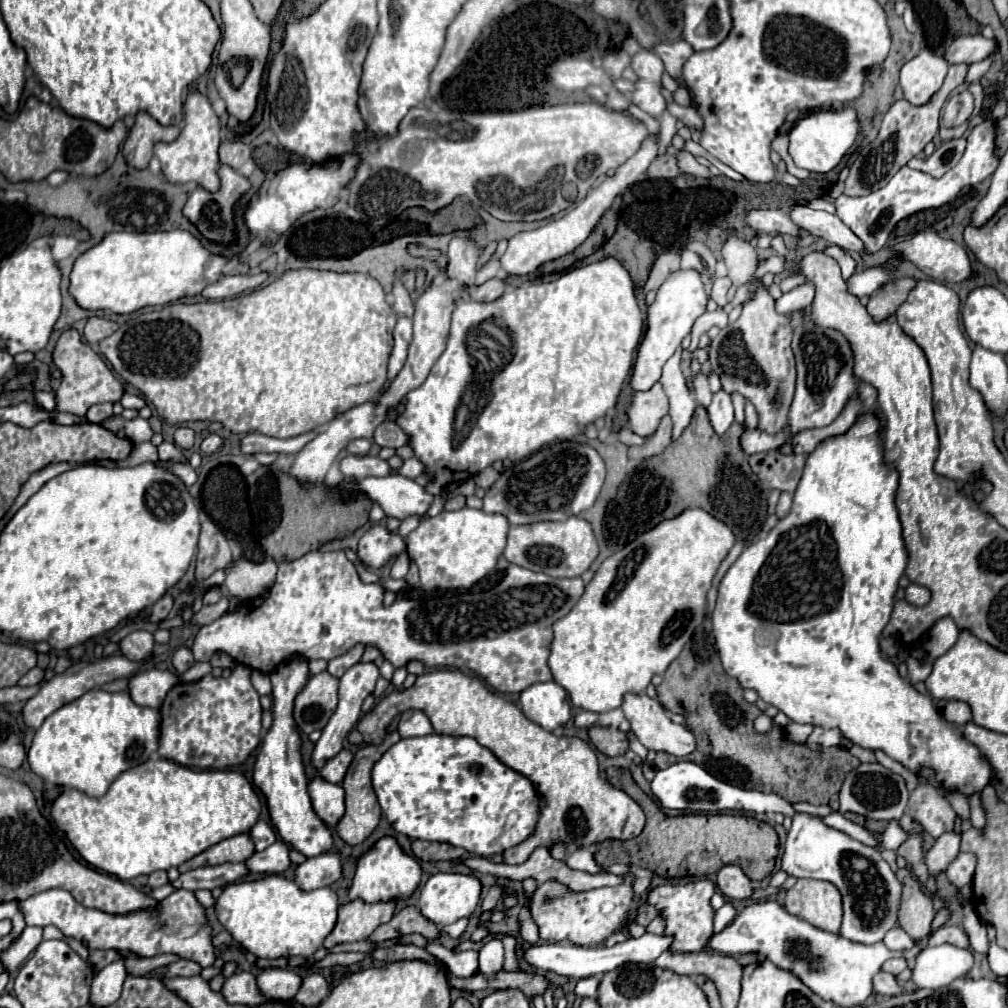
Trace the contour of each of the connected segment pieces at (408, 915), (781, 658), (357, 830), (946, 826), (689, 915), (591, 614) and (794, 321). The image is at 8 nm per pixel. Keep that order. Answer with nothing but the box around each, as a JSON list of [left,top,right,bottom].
[[370,905,440,941],[712,413,998,797],[336,731,400,845],[908,783,954,839],[648,877,714,951],[548,509,734,715],[740,309,856,455]]

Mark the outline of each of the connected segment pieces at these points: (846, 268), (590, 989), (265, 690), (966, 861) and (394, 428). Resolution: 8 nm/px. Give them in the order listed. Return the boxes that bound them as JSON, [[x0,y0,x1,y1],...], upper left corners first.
[[824,247,856,279],[574,977,598,999],[252,671,272,695],[946,853,976,889],[374,421,408,449]]

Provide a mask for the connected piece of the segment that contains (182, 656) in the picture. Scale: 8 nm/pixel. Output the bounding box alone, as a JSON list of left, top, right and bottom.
[172,647,196,673]

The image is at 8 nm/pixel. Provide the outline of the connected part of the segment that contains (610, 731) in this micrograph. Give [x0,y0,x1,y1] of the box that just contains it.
[590,727,628,755]

